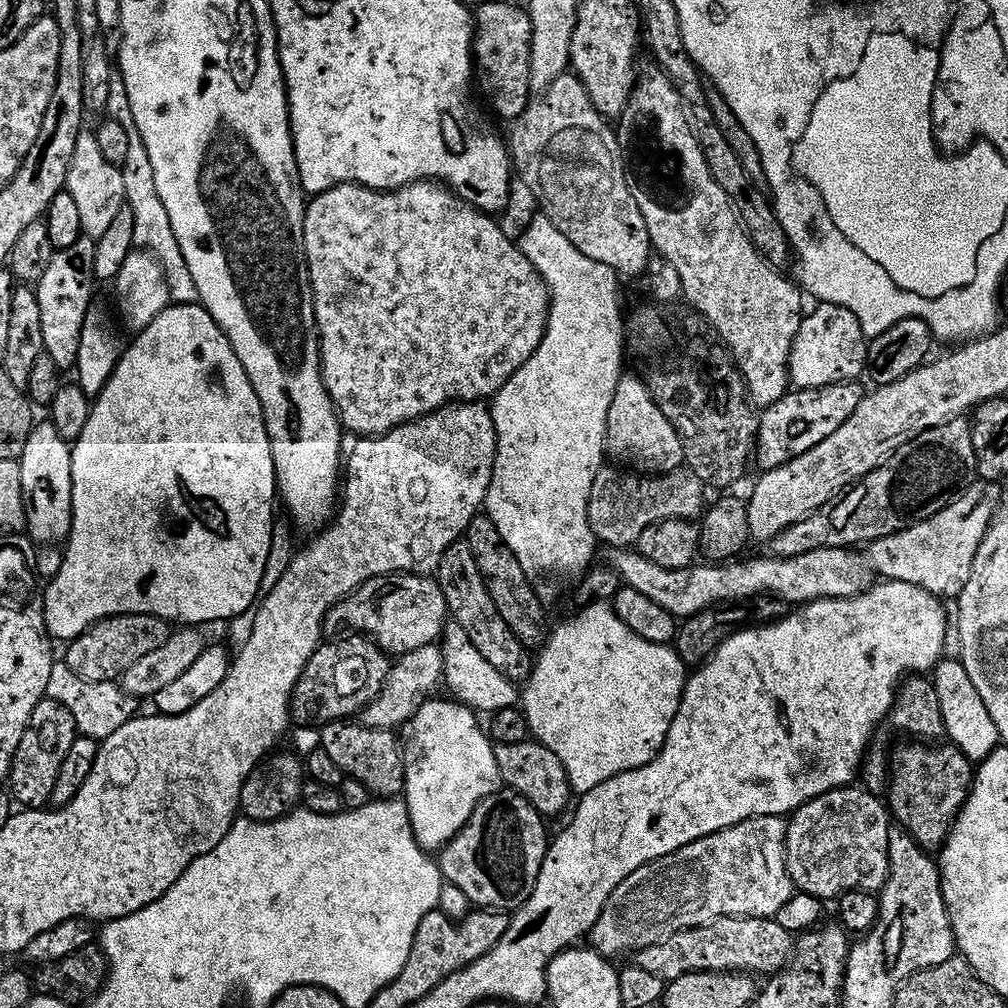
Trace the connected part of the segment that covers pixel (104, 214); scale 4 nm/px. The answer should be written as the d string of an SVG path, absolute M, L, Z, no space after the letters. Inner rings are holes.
M82 130L77 138L75 150L68 167L65 191L77 203L81 215L82 234L92 242L97 242L110 229L116 216L125 207L127 184L123 171L112 165L111 159L103 152L93 131ZM92 216L92 220L88 220Z

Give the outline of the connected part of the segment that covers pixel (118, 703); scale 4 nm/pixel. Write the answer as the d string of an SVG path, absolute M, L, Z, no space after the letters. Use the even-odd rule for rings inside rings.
M62 660L54 663L45 697L66 706L75 718L77 733L95 742L103 742L112 737L139 715L138 710L142 706L142 700L124 691L117 681L86 682Z

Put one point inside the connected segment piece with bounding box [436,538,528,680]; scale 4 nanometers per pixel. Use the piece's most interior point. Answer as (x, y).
(464, 593)

